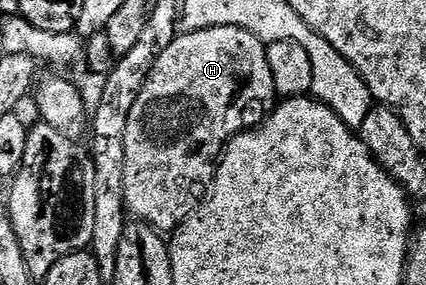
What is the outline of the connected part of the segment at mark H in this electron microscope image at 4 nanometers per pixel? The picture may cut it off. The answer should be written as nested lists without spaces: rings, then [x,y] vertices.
[[[217,26],[216,28],[204,28],[200,32],[192,32],[187,34],[185,32],[179,33],[177,38],[172,40],[172,44],[168,44],[168,48],[164,48],[164,52],[160,56],[160,60],[156,60],[156,64],[152,68],[152,72],[148,76],[148,80],[144,80],[144,88],[140,88],[140,96],[136,96],[136,104],[132,108],[132,113],[128,115],[128,129],[124,132],[124,164],[126,165],[126,179],[124,180],[124,200],[126,201],[126,209],[137,221],[147,222],[148,225],[154,227],[159,232],[173,232],[177,230],[180,223],[190,215],[193,210],[199,205],[200,197],[198,193],[201,192],[202,186],[206,186],[214,178],[214,162],[213,158],[217,156],[222,150],[222,145],[229,143],[233,138],[240,133],[255,129],[266,121],[266,117],[270,111],[274,109],[276,102],[276,95],[274,93],[274,85],[272,84],[272,68],[268,68],[268,56],[266,55],[267,43],[262,42],[256,36],[252,36],[252,32],[248,32],[244,28],[236,28],[235,26]]]

